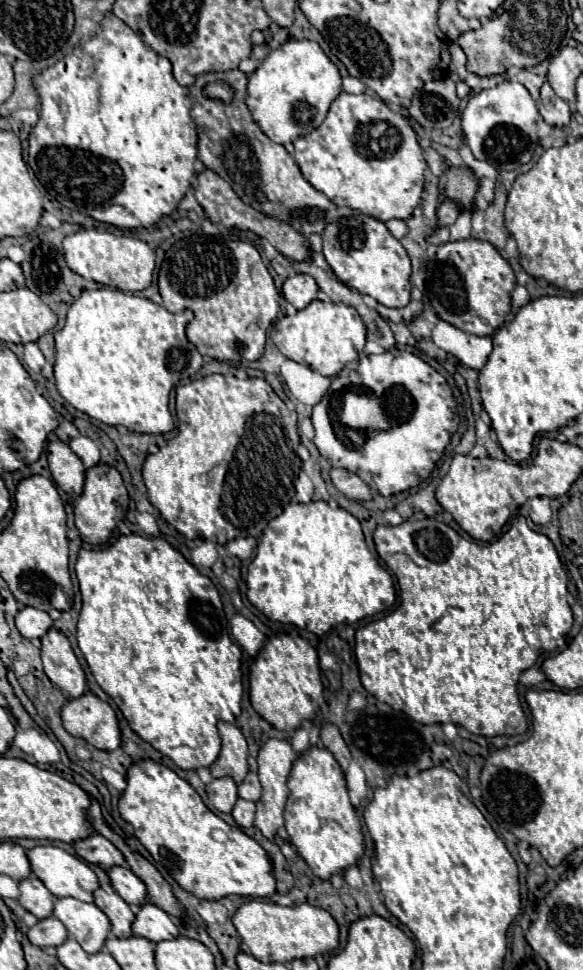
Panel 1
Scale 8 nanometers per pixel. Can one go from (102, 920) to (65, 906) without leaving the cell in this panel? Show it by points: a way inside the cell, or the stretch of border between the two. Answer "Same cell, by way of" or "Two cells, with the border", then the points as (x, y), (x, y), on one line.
Same cell, by way of (102, 918), (88, 915)

